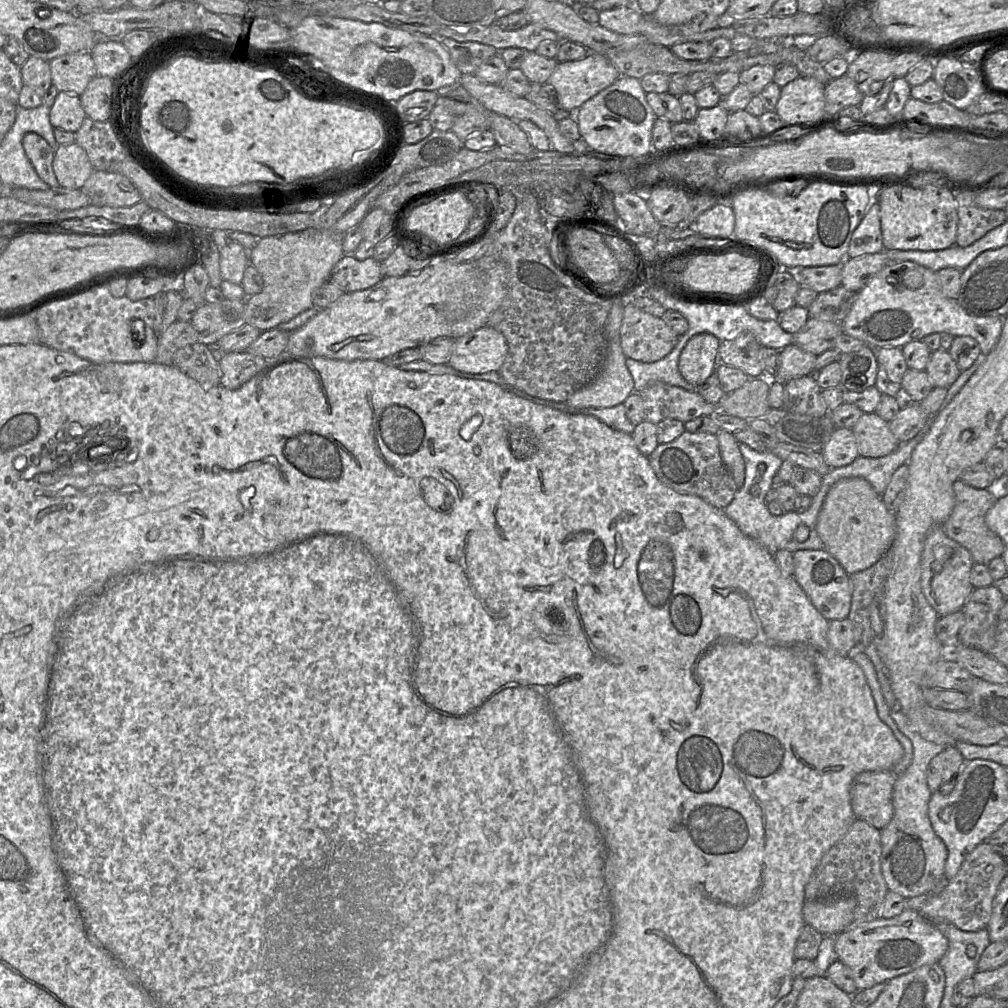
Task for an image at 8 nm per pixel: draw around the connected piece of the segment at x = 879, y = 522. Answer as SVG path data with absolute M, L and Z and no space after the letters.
M848 478L838 481L828 492L818 514L816 531L826 550L842 566L848 575L852 575L876 564L891 549L896 537L896 515L887 509L882 496L863 478Z

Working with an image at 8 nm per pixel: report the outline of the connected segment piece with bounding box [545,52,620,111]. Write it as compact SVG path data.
M588 52L578 60L560 62L545 84L552 87L558 97L559 108L570 111L612 85L620 74L609 59L600 53Z

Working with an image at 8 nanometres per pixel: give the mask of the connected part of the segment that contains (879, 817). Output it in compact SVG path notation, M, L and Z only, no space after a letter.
M892 770L861 772L850 788L854 816L877 829L887 826L893 818L893 787L896 776Z

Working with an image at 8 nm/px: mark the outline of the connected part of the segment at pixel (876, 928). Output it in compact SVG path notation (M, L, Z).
M905 909L890 919L880 917L849 926L835 936L834 949L838 960L851 969L857 990L863 991L921 966L938 963L948 949L948 940L918 911Z

